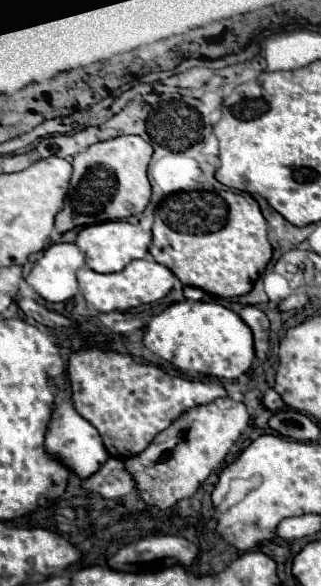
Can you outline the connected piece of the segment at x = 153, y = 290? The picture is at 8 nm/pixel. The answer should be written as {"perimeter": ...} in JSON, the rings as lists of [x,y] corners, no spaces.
{"perimeter":[[[152,259],[132,261],[118,273],[96,273],[90,267],[82,267],[80,271],[76,271],[76,277],[78,277],[80,293],[84,295],[88,307],[102,311],[102,313],[126,311],[126,309],[138,307],[142,303],[158,301],[164,295],[168,295],[168,291],[174,287],[174,281],[176,281],[174,273],[168,267],[164,267]]]}

